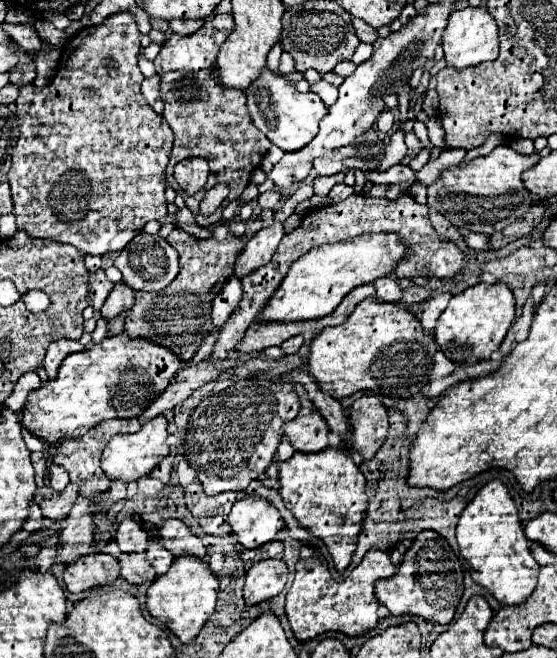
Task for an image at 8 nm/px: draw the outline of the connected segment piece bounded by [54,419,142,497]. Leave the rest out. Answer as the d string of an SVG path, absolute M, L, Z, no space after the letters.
M110 419L110 421L102 421L100 425L92 427L84 437L80 439L64 439L60 445L58 445L58 453L54 457L54 463L64 467L70 475L70 481L76 483L80 487L80 495L82 497L92 497L92 495L98 495L98 493L104 493L110 485L110 479L104 475L102 467L100 467L100 455L106 447L106 443L118 435L118 433L136 433L140 431L142 423L140 419Z

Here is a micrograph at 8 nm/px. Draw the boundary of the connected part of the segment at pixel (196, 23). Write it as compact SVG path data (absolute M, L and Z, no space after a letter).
M172 19L172 21L170 21L172 31L178 33L178 35L192 35L192 33L196 33L202 25L204 25L202 19L192 19L192 21L186 21L186 19Z

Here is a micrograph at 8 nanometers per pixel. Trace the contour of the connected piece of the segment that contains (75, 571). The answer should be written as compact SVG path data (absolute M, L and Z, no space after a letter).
M84 555L64 569L64 583L70 593L82 593L98 585L112 585L120 575L120 565L112 555Z

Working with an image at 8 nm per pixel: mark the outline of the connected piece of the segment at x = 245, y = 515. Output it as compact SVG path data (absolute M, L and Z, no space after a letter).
M260 497L236 501L228 515L228 523L244 549L262 547L264 543L274 541L274 535L284 529L278 509Z

